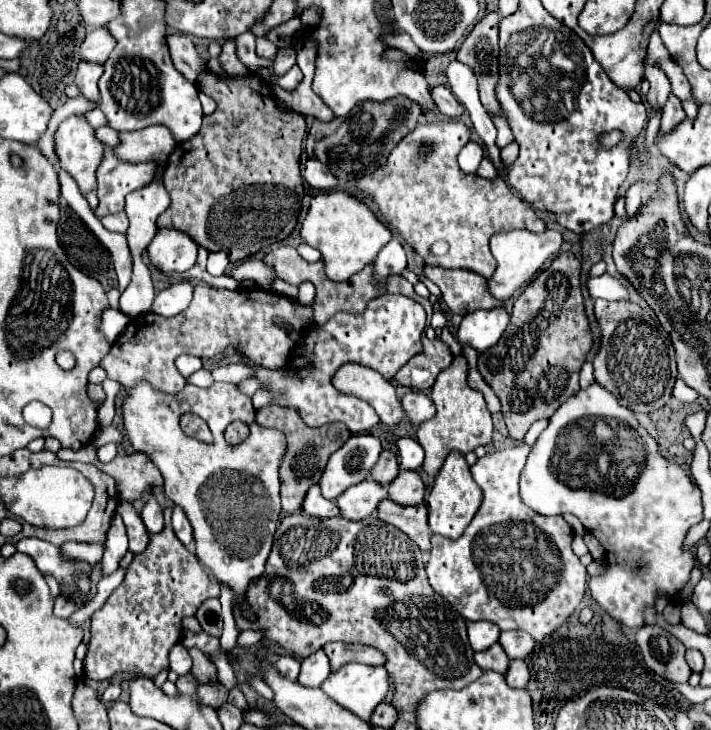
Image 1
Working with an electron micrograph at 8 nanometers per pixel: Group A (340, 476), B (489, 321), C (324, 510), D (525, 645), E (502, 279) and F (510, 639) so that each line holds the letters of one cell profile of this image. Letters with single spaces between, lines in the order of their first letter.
A
B
C
D F
E

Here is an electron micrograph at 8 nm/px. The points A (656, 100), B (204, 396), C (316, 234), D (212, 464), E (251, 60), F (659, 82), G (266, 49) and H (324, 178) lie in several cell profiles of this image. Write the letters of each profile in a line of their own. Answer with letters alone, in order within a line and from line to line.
A F
B D
C
E
G
H

